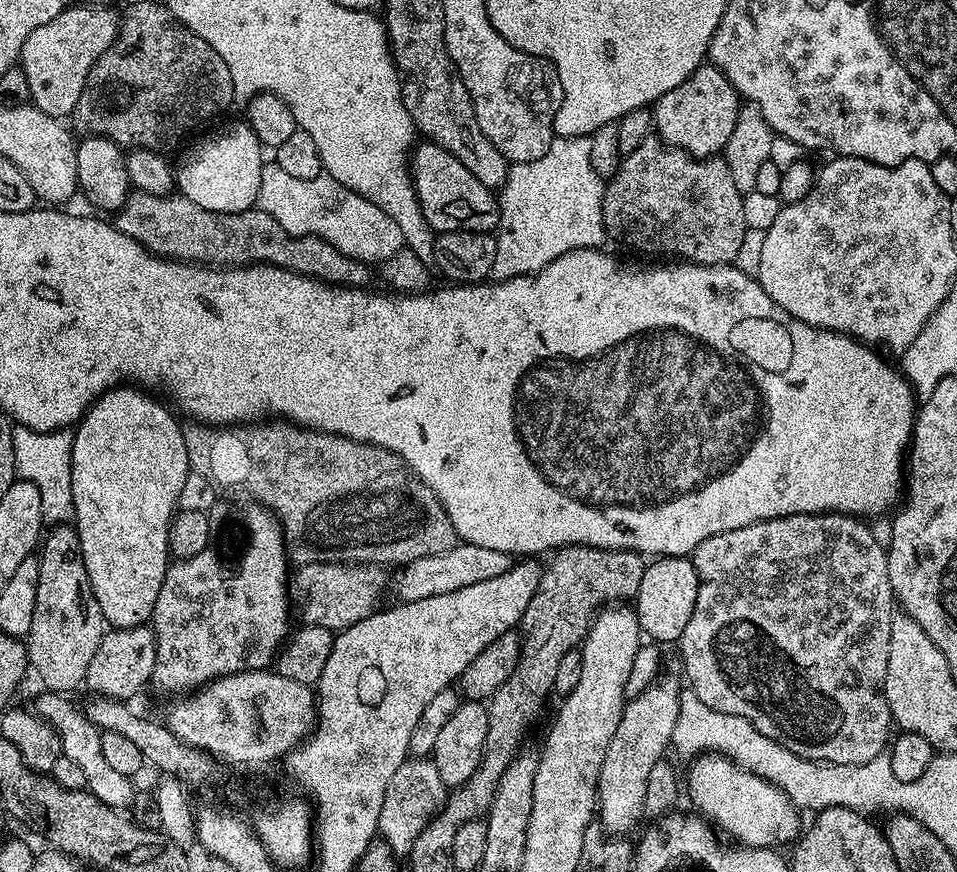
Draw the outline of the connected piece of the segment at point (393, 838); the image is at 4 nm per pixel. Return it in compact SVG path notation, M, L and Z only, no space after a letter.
M409 758L402 766L398 766L398 770L394 770L394 778L390 778L386 798L382 802L378 829L393 853L407 854L412 849L418 834L422 834L424 827L448 801L449 791L442 782L442 774L438 774L436 761L431 758Z

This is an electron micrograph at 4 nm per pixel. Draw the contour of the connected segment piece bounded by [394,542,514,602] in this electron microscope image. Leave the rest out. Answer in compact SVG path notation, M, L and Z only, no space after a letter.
M463 542L442 554L434 554L426 558L418 558L414 562L403 565L400 577L394 580L396 592L401 601L418 602L422 598L430 598L434 594L450 594L450 590L462 590L462 586L474 586L474 582L490 582L490 578L498 578L498 574L506 574L514 563L513 557L506 552L486 550L486 546L474 546Z

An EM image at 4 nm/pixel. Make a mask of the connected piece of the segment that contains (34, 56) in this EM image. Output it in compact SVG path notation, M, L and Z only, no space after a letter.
M70 6L58 14L58 18L50 18L46 26L38 26L38 30L26 38L18 64L30 82L35 107L57 118L71 117L78 106L78 98L82 98L82 90L94 62L98 62L98 58L102 58L102 54L106 54L108 47L115 42L120 21L118 12L116 16L112 8Z

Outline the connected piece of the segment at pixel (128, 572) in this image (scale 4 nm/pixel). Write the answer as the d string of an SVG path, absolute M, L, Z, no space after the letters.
M117 386L102 393L99 400L95 400L88 407L87 412L80 417L72 432L72 493L74 494L74 527L82 542L82 558L90 578L90 586L94 590L94 598L98 598L98 606L102 610L105 621L112 628L138 628L147 625L152 619L154 602L158 602L158 590L162 590L162 582L166 578L166 570L170 563L168 557L169 532L173 517L178 512L179 495L182 494L183 483L190 475L190 465L186 454L184 429L181 421L176 421L158 401L155 395L141 390L136 386Z

